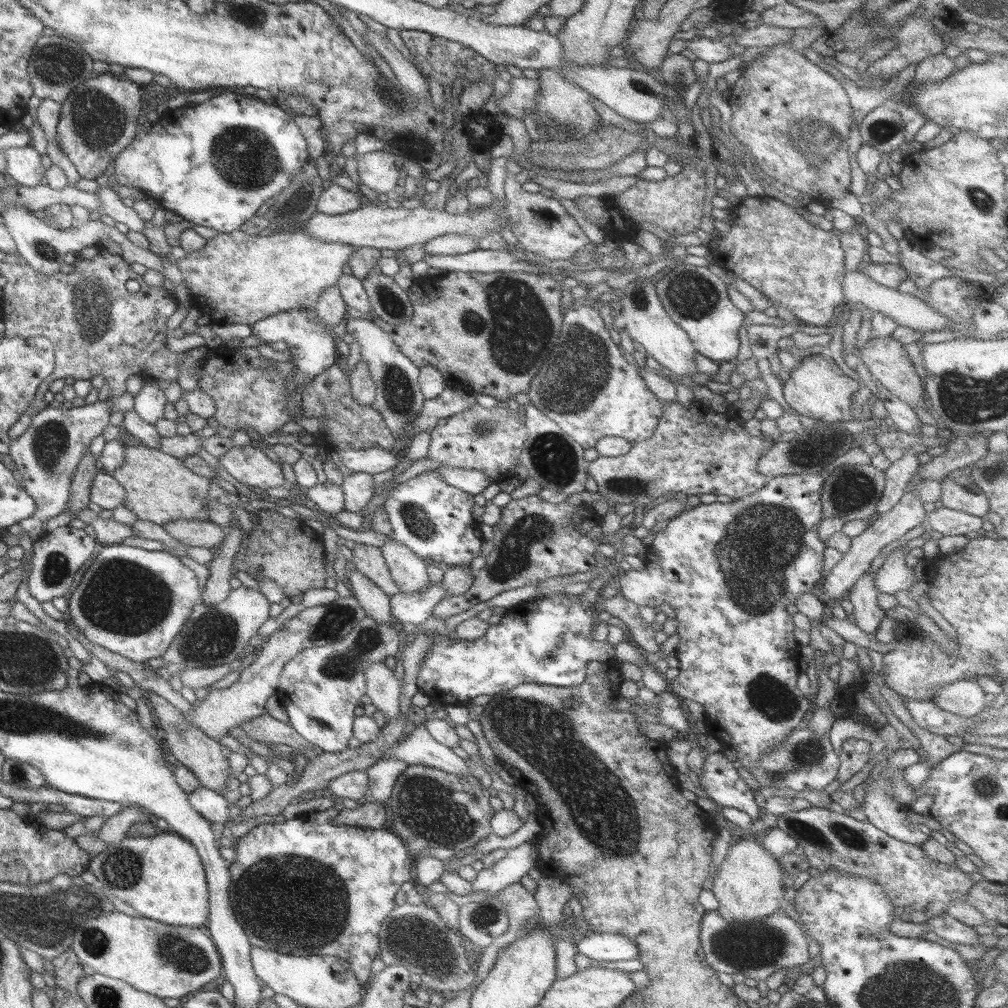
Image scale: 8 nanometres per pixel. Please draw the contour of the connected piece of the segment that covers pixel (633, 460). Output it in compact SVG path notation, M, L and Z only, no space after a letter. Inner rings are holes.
M693 400L688 406L682 406L678 401L662 402L661 415L652 429L652 434L640 442L631 443L631 449L622 456L604 458L598 455L589 462L588 472L593 476L599 488L599 493L606 502L618 502L623 505L645 504L651 506L654 498L678 496L702 496L715 494L739 499L759 491L770 479L759 473L758 461L772 448L774 441L764 436L750 435L744 428L744 417L735 404L729 404L729 411L716 413L710 406L700 400Z

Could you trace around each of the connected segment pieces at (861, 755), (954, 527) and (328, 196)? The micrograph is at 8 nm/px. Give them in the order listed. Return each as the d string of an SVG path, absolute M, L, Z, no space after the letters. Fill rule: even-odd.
M850 738L842 744L842 751L839 752L839 771L837 780L848 782L854 774L858 774L864 764L871 758L870 743L865 740Z
M941 507L927 513L923 525L942 536L964 536L968 532L982 532L983 517L966 514L959 510Z
M337 184L324 189L316 202L317 213L326 216L338 216L360 208L361 199L352 191Z

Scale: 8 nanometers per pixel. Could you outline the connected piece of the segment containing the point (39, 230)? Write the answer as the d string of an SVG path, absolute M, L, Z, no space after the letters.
M8 206L4 212L1 213L4 218L3 226L6 231L10 233L10 236L14 239L16 253L18 253L24 260L38 273L52 276L60 271L60 266L62 266L64 257L69 252L78 252L82 248L86 248L92 245L100 243L102 239L111 238L112 242L117 242L120 244L122 249L122 258L129 264L138 263L142 266L146 266L147 270L157 270L163 274L163 284L167 291L174 294L173 283L164 276L162 258L155 255L150 250L136 246L128 240L126 234L120 232L117 228L113 228L103 224L100 220L92 221L88 223L79 225L78 228L70 228L68 231L60 231L59 229L52 228L45 224L38 213L31 212L26 208L20 208L20 206Z

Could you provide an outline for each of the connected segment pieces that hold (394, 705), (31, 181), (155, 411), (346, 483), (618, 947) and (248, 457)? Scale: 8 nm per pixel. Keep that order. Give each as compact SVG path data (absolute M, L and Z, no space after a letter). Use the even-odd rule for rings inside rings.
M373 662L364 670L363 681L366 684L366 695L370 702L386 718L401 718L399 698L402 694L403 682L398 681L394 670L382 662Z
M30 145L6 150L6 173L16 180L17 187L36 186L44 178L45 172L42 154Z
M154 381L145 384L135 394L132 409L140 418L148 421L148 424L154 424L159 418L164 417L163 412L167 403L164 391Z
M354 473L344 476L341 485L344 491L345 510L351 513L362 514L363 508L375 494L375 485L370 473Z
M607 932L587 933L579 939L577 949L577 954L588 956L595 964L632 960L639 953L629 936Z
M236 445L217 459L222 470L252 490L262 492L287 485L280 465L254 446Z

